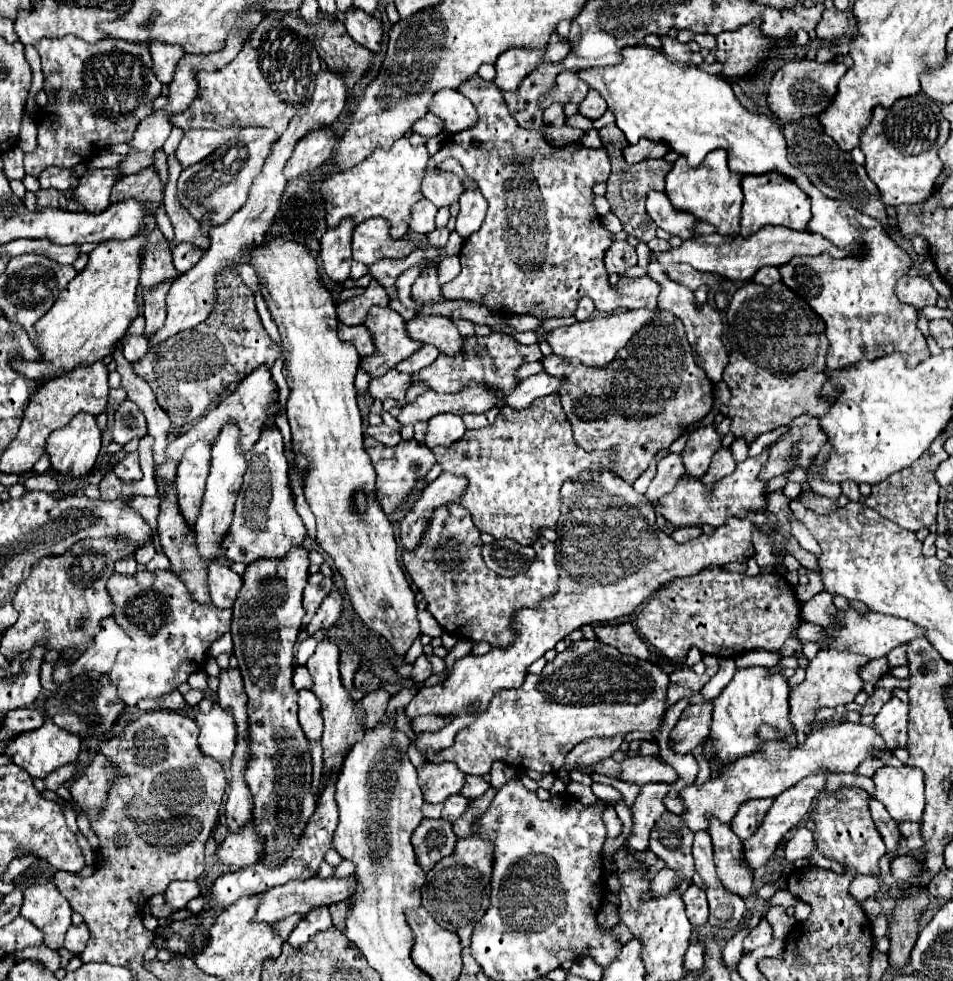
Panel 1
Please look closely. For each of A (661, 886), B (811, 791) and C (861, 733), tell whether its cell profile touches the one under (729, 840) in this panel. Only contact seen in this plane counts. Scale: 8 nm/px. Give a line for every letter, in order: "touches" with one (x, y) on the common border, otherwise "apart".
A: apart
B: touches (744, 857)
C: touches (717, 821)

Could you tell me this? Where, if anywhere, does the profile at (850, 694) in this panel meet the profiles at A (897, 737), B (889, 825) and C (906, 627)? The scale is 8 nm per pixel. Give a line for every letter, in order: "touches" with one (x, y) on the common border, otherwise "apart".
A: apart
B: apart
C: touches (851, 650)

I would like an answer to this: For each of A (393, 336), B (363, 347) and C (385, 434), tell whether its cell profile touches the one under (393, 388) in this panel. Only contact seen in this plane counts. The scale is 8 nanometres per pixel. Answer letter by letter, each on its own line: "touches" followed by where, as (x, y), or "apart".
A: touches (383, 374)
B: apart
C: apart

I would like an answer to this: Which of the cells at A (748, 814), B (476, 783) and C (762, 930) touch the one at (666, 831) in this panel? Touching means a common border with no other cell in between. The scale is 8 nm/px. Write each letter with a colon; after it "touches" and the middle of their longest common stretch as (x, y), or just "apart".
A: apart
B: apart
C: apart

